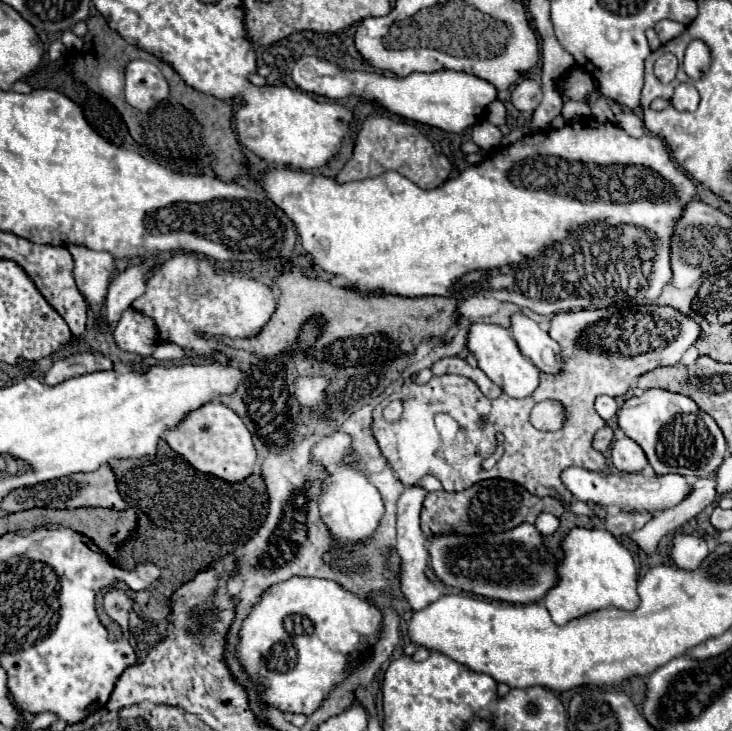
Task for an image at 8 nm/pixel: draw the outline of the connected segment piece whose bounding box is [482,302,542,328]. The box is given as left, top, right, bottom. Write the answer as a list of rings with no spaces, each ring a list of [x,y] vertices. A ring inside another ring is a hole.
[[[506,302],[496,314],[486,316],[486,318],[482,318],[482,320],[484,320],[484,322],[496,322],[496,324],[502,322],[502,326],[508,328],[508,326],[510,326],[510,316],[512,316],[514,312],[524,312],[526,316],[530,316],[530,318],[534,318],[534,320],[542,320],[542,316],[534,314],[532,310],[528,310],[528,308],[520,308],[520,306],[516,306],[516,304],[508,304],[508,302]]]

